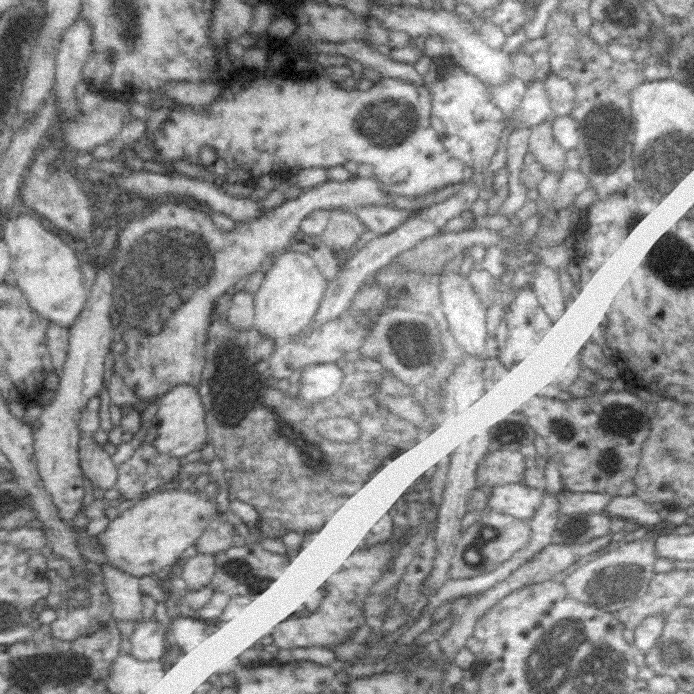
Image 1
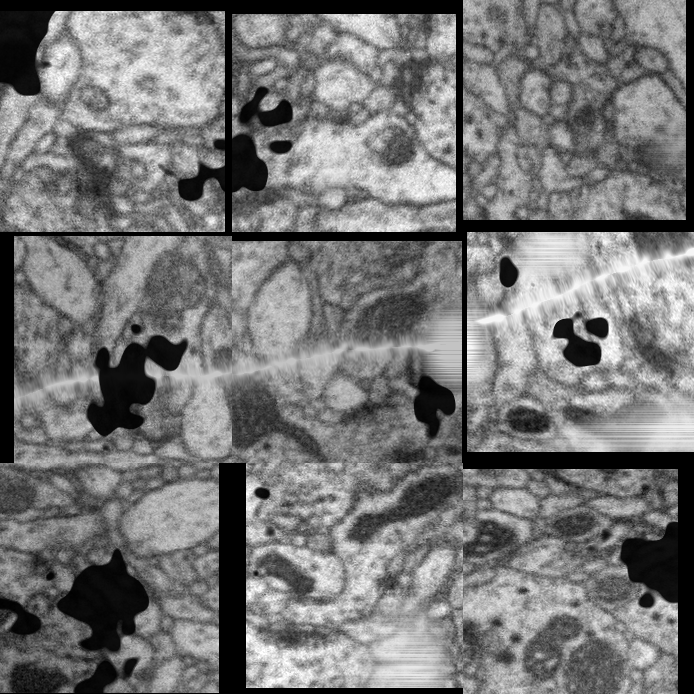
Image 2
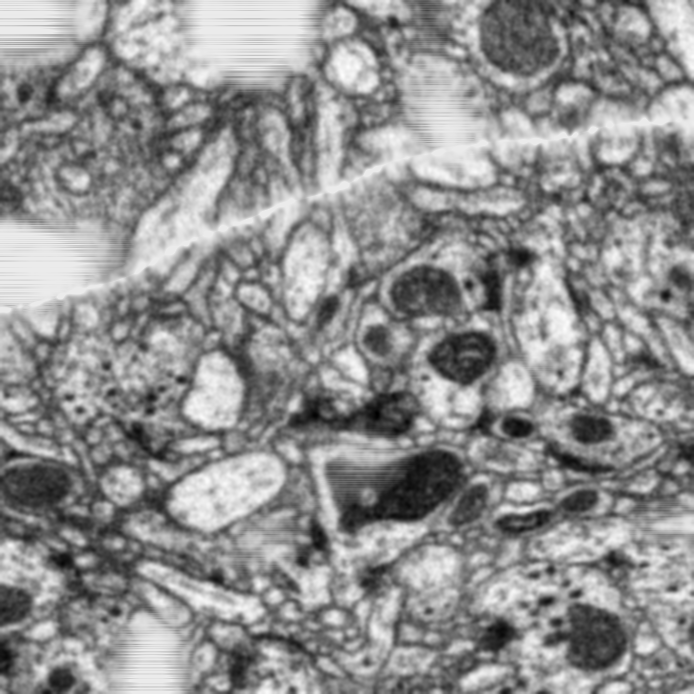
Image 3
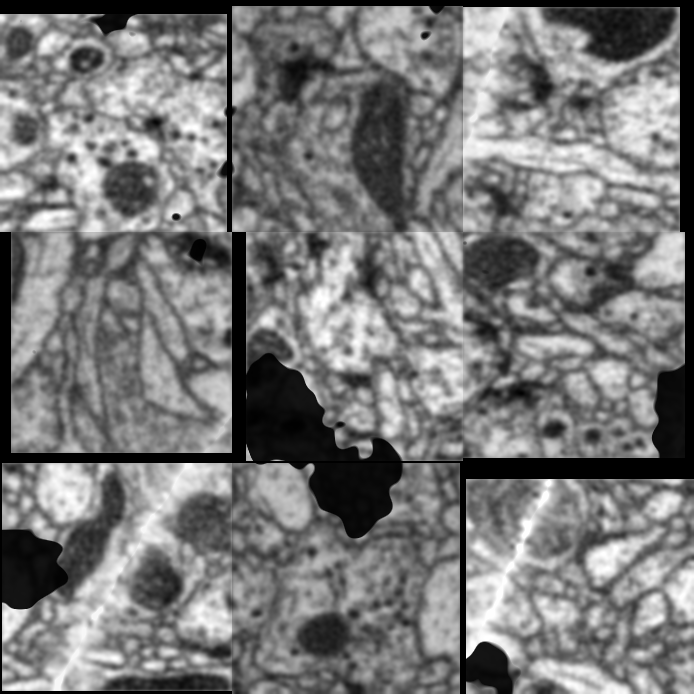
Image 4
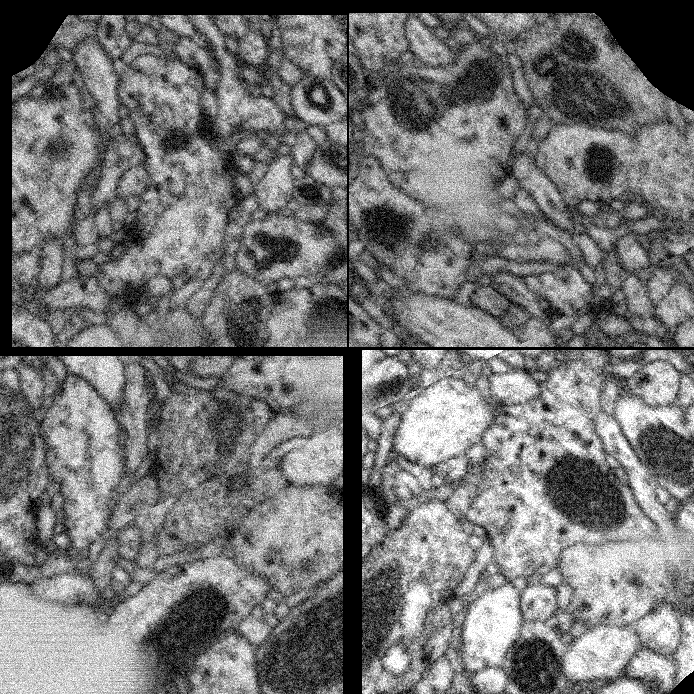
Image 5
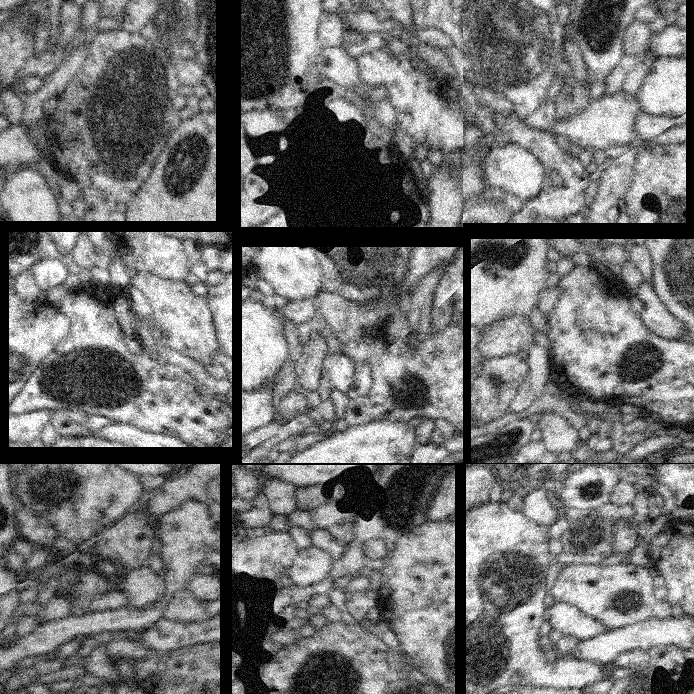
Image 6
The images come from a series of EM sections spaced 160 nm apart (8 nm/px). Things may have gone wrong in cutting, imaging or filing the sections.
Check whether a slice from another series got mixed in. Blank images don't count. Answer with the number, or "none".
none

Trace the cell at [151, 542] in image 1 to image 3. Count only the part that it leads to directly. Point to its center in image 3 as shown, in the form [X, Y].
[226, 491]

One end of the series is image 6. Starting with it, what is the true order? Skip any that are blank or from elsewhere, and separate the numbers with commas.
6, 5, 4, 3, 2, 1

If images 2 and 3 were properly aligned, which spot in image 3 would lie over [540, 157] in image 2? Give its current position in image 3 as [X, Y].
[568, 175]

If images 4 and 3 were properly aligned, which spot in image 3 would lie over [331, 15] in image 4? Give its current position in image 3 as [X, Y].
[90, 6]

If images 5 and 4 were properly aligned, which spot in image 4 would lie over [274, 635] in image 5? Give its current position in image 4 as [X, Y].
[420, 104]

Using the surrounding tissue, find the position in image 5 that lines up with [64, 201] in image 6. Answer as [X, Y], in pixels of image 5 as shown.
[447, 622]

